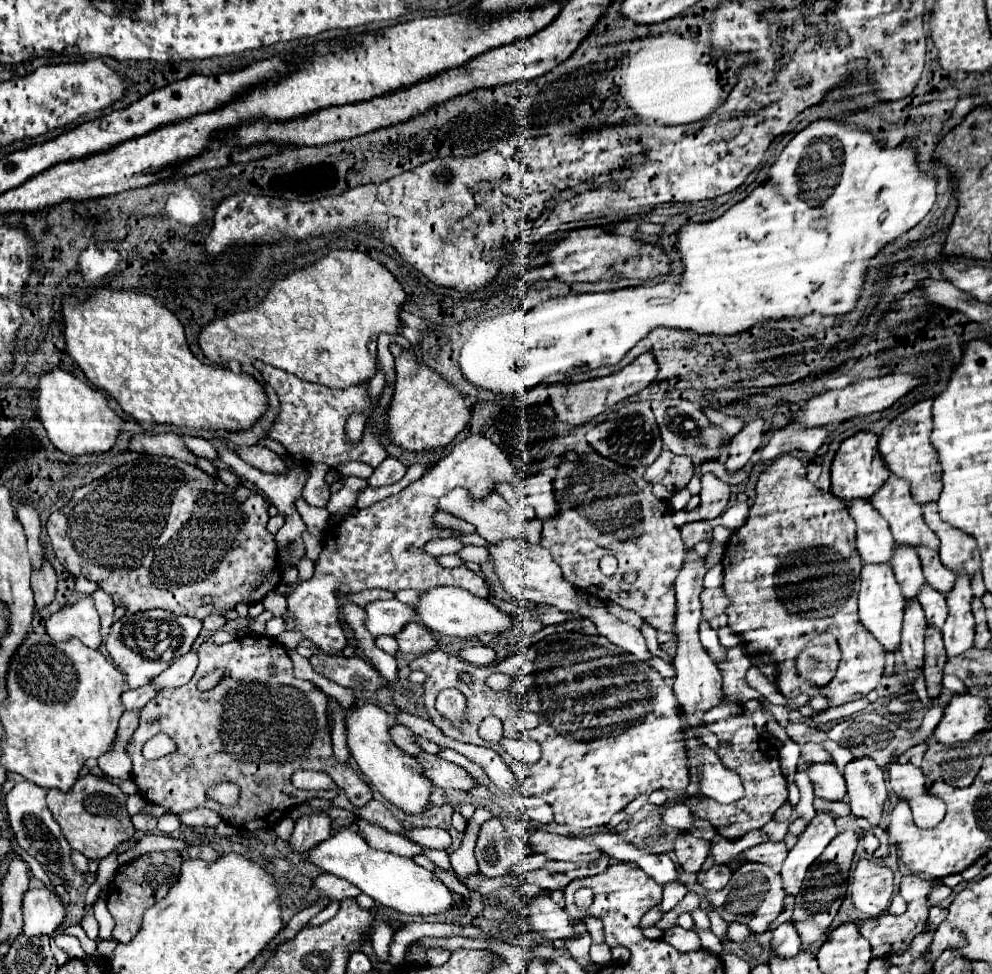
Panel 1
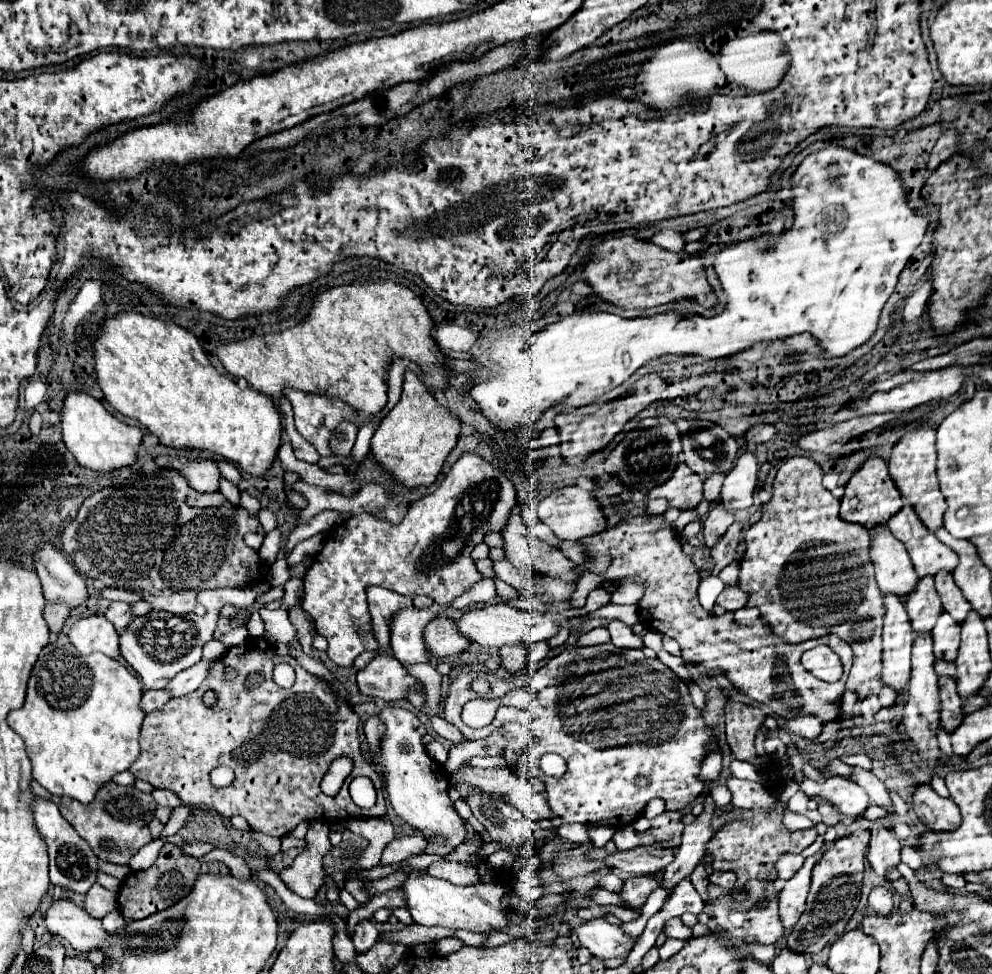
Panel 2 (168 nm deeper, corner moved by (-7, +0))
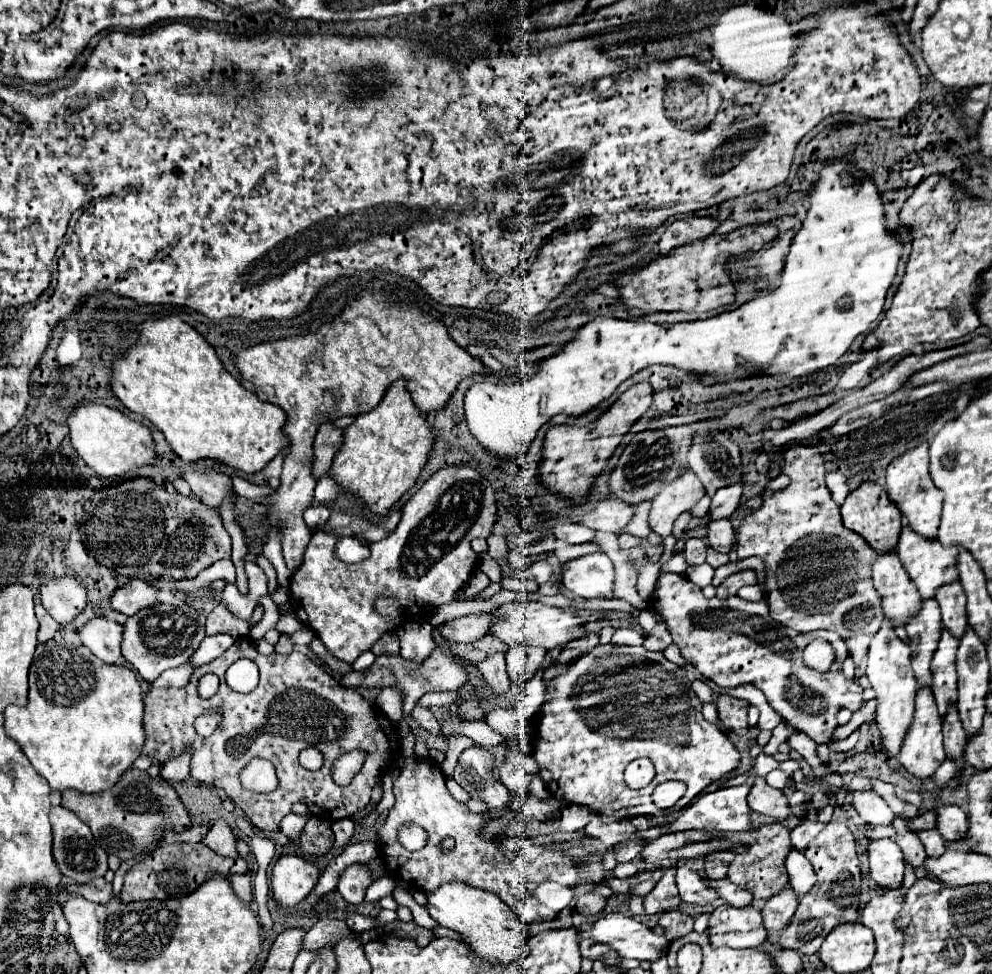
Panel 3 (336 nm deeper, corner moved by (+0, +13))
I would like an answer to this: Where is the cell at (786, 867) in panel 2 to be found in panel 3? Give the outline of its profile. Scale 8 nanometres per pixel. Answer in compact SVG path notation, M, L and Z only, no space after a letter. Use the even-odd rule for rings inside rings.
M791 851L785 861L789 883L797 895L805 895L815 885L815 871L801 851Z

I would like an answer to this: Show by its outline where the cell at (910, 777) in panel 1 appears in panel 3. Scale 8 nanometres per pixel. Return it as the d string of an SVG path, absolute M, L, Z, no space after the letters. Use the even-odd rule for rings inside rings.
M939 803L937 809L937 831L943 835L945 841L961 841L967 833L967 815L957 805L943 805Z

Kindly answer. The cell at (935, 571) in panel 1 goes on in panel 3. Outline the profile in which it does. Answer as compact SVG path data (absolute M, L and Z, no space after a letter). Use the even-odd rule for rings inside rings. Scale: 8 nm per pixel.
M961 583L945 585L937 591L937 601L941 607L943 625L959 639L963 631L967 631L967 615L965 615L965 591L961 589Z

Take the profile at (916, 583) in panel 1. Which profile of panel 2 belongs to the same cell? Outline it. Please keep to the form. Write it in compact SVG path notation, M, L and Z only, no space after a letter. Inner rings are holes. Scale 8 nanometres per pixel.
M932 576L918 580L914 592L910 592L910 598L906 600L906 610L916 632L930 632L934 628L936 618L942 612L942 604Z

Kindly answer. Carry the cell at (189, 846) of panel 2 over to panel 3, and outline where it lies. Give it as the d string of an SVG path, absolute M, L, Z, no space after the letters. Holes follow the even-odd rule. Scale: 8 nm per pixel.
M217 819L211 827L211 831L205 835L203 843L213 849L215 853L223 855L223 857L231 857L237 859L237 849L235 849L235 835L229 827L229 823L225 819Z

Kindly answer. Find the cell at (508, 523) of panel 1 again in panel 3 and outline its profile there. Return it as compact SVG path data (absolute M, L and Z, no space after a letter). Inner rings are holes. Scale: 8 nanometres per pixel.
M591 553L565 563L563 585L583 599L615 599L615 571L605 553Z

